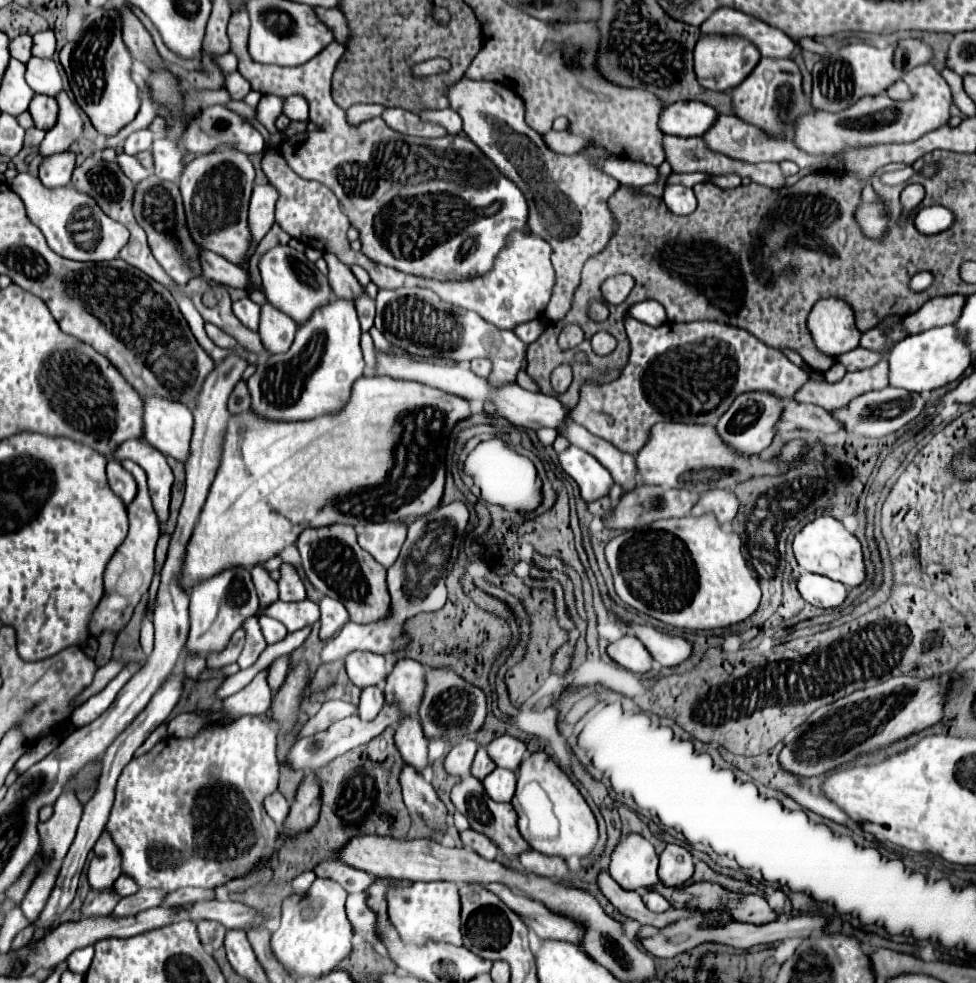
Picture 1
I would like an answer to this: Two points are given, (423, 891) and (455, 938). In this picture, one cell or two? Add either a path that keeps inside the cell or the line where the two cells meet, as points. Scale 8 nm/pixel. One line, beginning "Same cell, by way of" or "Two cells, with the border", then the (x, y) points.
Same cell, by way of (432, 920)

